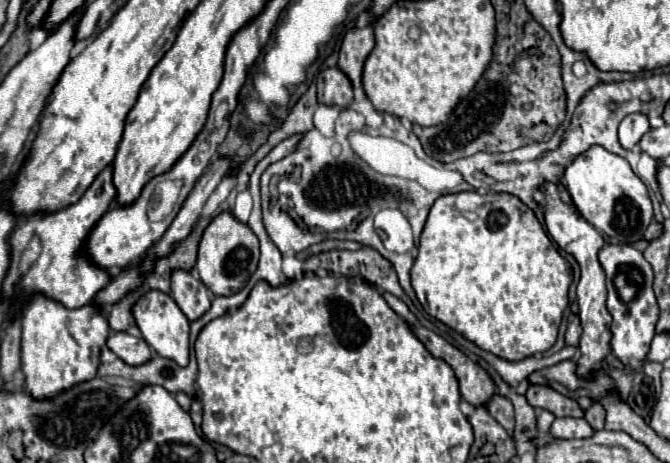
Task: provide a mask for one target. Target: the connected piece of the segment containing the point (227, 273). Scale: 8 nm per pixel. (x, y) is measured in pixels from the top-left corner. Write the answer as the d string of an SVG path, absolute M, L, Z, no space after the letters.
M220 212L216 218L212 218L212 222L206 226L202 234L196 268L200 280L206 284L208 290L212 290L216 296L230 296L246 286L248 278L256 270L258 258L260 258L258 238L254 236L252 228L234 218L230 212Z

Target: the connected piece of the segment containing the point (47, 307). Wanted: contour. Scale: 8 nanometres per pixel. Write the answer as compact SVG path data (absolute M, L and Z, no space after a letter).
M32 294L22 310L22 372L26 390L34 398L46 398L94 378L100 366L100 348L106 344L108 334L106 316L94 302L70 310L44 294Z

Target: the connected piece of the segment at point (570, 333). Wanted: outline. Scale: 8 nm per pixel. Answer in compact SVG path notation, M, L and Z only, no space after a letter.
M570 316L568 318L568 330L566 330L566 344L570 344L570 346L578 346L578 340L580 340L580 332L582 332L582 328L580 328L580 320L578 320L578 316Z

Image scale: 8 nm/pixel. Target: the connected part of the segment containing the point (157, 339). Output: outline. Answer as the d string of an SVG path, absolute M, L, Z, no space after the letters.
M150 290L146 294L148 298L148 306L142 308L140 302L136 302L132 306L132 314L136 318L136 324L144 336L144 340L150 344L150 348L154 352L158 352L164 358L170 358L174 362L178 362L180 366L188 364L188 336L190 336L190 320L186 318L186 314L178 308L178 304L174 302L174 298L166 292L158 292L158 290Z

